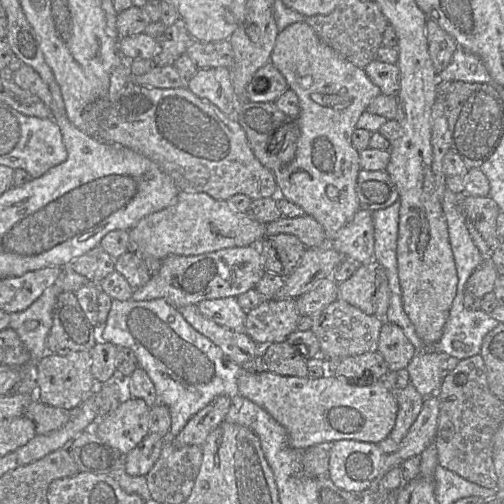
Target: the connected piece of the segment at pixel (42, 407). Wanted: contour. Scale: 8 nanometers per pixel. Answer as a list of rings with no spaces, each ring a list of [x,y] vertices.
[[[33,400],[23,416],[33,423],[36,434],[44,435],[61,428],[69,420],[71,413]]]

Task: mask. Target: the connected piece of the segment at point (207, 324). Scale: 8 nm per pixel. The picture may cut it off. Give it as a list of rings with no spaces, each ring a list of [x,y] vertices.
[[[197,305],[184,306],[178,310],[196,331],[210,339],[240,367],[260,357],[262,346],[245,332],[232,331],[206,318],[201,314]]]

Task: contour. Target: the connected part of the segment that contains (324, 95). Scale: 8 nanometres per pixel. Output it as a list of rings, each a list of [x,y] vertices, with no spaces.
[[[306,21],[292,23],[279,31],[270,62],[284,76],[289,89],[297,94],[300,105],[300,113],[294,119],[298,130],[295,157],[286,166],[273,173],[278,186],[278,195],[300,206],[306,215],[317,220],[324,228],[327,244],[327,241],[334,239],[337,232],[361,209],[356,183],[362,168],[359,152],[352,144],[352,134],[357,128],[361,114],[381,91],[369,79],[364,69],[357,67],[324,43]]]

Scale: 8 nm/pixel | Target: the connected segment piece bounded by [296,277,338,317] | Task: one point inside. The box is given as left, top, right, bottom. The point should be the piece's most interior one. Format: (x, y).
(322, 294)

